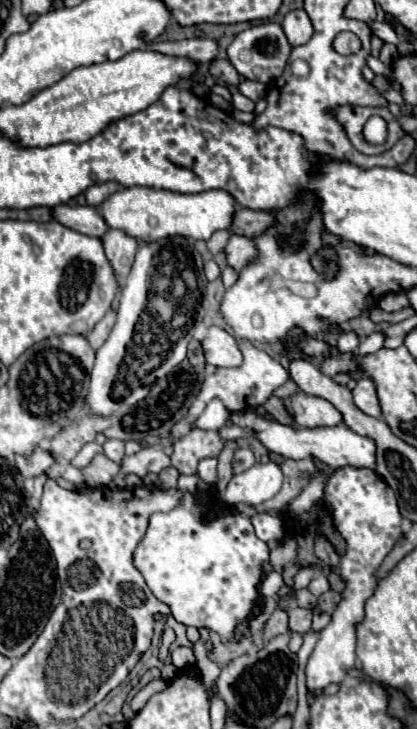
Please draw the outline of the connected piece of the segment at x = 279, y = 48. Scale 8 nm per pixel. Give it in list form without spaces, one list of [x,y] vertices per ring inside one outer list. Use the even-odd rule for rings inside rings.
[[[261,23],[261,25],[249,27],[249,29],[241,31],[233,39],[233,43],[227,47],[229,61],[239,71],[239,75],[243,75],[251,81],[261,81],[265,85],[279,79],[279,75],[283,73],[285,63],[289,59],[289,51],[291,51],[291,45],[285,37],[281,25],[277,25],[277,23]]]

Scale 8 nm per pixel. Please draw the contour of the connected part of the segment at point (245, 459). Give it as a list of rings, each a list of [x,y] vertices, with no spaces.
[[[237,449],[235,451],[235,455],[233,455],[233,471],[235,473],[243,473],[253,465],[255,465],[255,457],[249,449]]]

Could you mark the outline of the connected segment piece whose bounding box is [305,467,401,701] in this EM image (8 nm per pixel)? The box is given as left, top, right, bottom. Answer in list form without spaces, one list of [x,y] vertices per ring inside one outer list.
[[[345,467],[335,471],[325,489],[325,503],[333,509],[335,527],[347,541],[347,551],[341,557],[341,577],[347,581],[347,587],[341,593],[341,601],[335,607],[329,625],[321,631],[319,641],[307,659],[305,685],[309,701],[315,701],[327,685],[341,685],[347,671],[355,665],[355,625],[363,619],[363,605],[375,591],[375,571],[379,563],[401,537],[401,513],[395,493],[371,469]]]

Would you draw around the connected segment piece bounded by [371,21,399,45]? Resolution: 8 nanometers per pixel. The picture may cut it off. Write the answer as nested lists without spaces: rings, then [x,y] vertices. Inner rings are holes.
[[[373,21],[371,23],[371,29],[373,29],[373,33],[377,35],[377,37],[381,37],[385,43],[399,43],[399,39],[397,39],[397,35],[395,35],[395,31],[391,29],[391,25],[387,25],[387,23],[379,23],[379,21]]]

